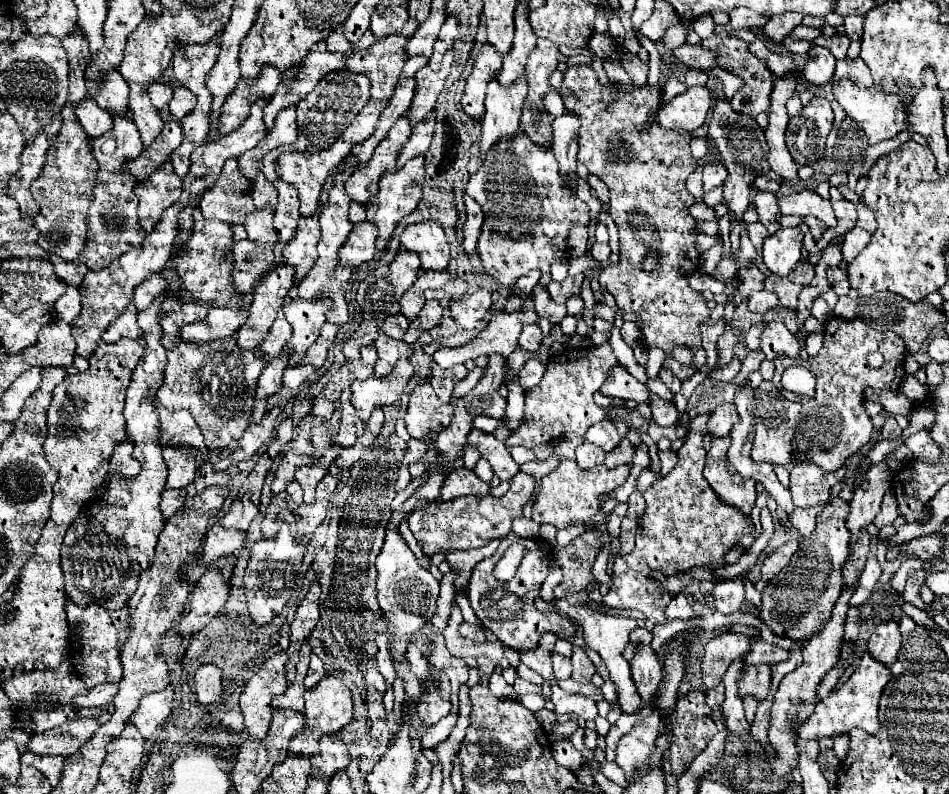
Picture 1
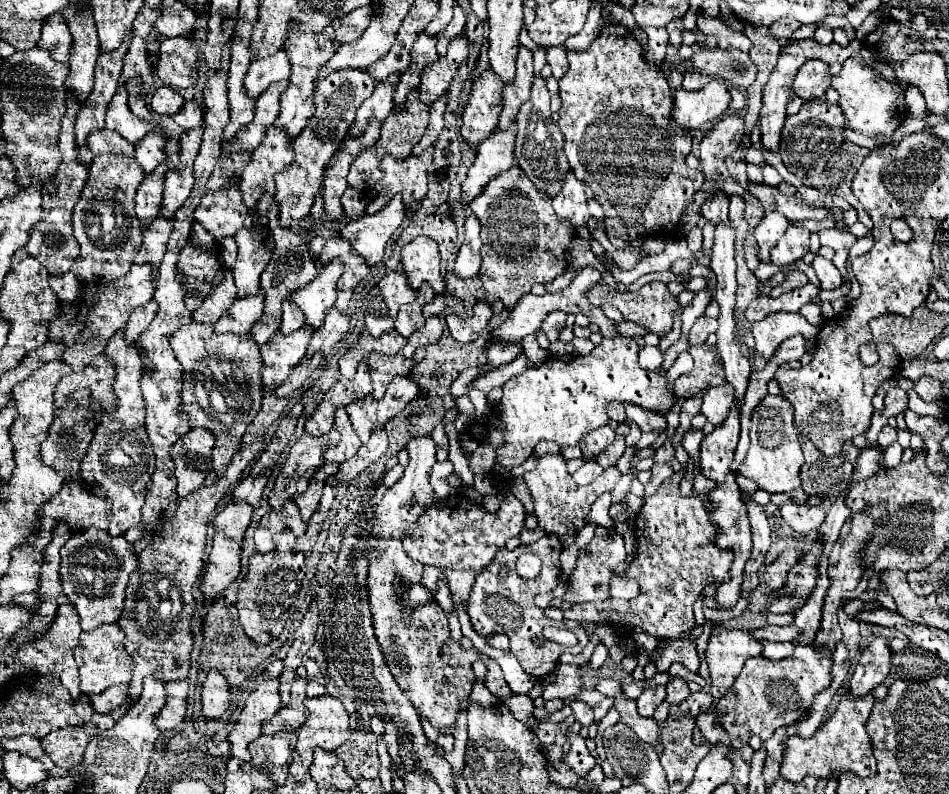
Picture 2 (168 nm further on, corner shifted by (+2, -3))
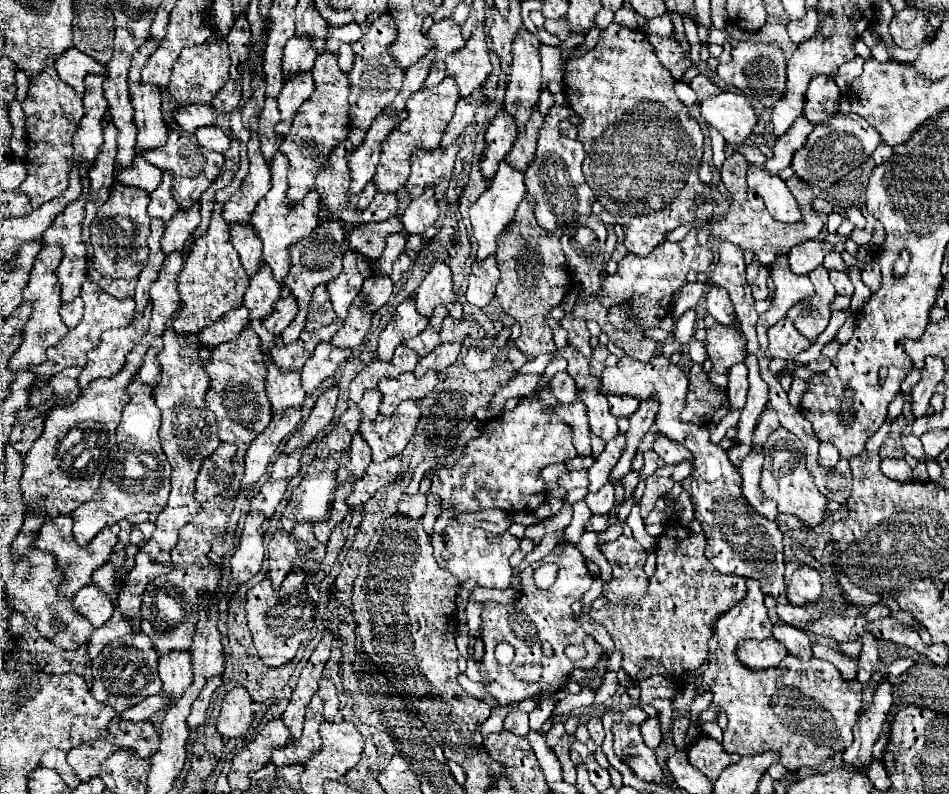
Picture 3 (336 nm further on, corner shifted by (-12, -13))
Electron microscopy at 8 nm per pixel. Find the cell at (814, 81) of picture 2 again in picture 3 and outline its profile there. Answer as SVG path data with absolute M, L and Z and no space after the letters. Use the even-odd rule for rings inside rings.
M813 76L805 92L803 116L811 124L823 124L839 112L839 88L831 76Z

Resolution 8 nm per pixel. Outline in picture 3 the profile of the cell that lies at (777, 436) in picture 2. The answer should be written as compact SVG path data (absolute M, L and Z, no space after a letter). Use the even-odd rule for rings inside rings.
M777 428L771 434L771 438L763 444L763 452L765 452L765 462L763 462L761 488L765 492L765 498L775 500L779 512L797 516L799 524L805 524L809 528L819 526L827 512L827 498L815 488L813 476L805 468L803 442L793 432L785 428Z

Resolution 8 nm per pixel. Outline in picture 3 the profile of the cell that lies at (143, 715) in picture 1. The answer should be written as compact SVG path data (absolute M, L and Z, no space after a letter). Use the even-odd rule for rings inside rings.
M211 678L211 680L207 680L205 687L201 690L197 698L197 702L193 704L193 712L191 712L191 716L187 718L189 728L197 728L197 726L203 724L212 695L221 684L223 684L221 678Z

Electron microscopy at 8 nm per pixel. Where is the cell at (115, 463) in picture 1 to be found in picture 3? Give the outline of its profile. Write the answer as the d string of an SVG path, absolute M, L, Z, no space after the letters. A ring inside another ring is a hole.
M135 378L129 384L127 392L131 400L125 406L121 422L117 426L117 450L109 452L107 470L101 476L99 490L87 504L81 504L71 514L73 538L81 546L87 546L97 536L97 532L117 524L127 516L133 516L139 512L159 514L169 500L171 466L161 450L159 436L157 436L161 426L161 412L151 396L151 388L143 384L139 378Z

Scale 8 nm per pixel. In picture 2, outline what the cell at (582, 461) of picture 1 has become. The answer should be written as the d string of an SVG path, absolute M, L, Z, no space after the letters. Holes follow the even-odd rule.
M587 460L587 462L573 474L573 480L575 480L579 486L585 486L585 484L593 482L601 472L603 472L603 468L599 466L597 460Z

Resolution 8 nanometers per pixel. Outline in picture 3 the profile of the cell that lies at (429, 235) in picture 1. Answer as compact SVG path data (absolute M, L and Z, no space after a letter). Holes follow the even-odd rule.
M435 262L421 282L417 294L415 294L415 306L421 316L427 316L433 312L435 306L445 306L447 314L457 320L457 314L461 312L461 304L457 302L453 290L451 290L451 270L447 264Z

